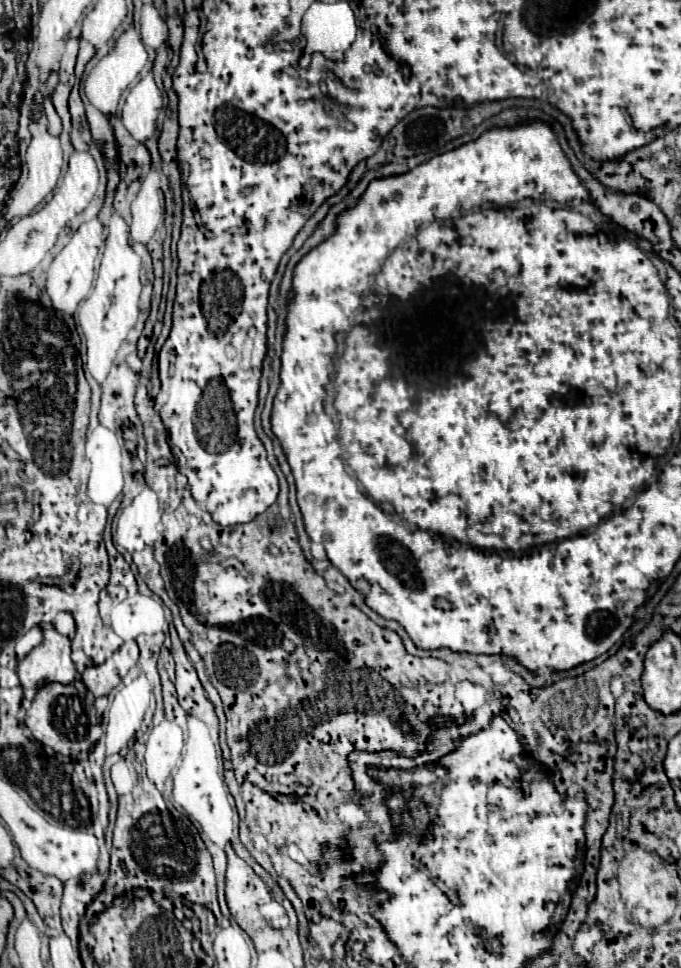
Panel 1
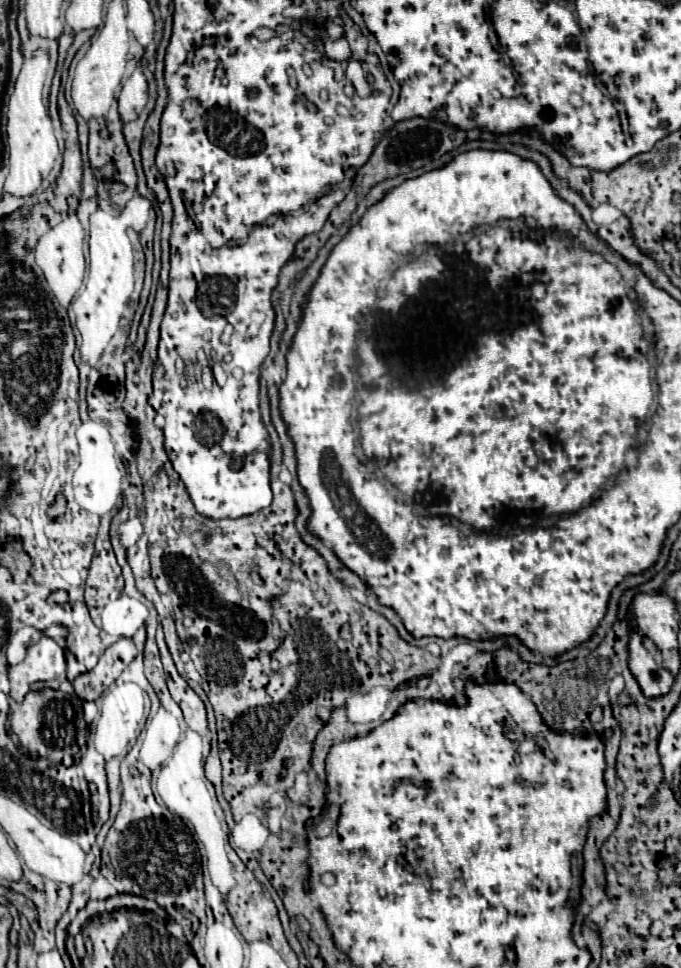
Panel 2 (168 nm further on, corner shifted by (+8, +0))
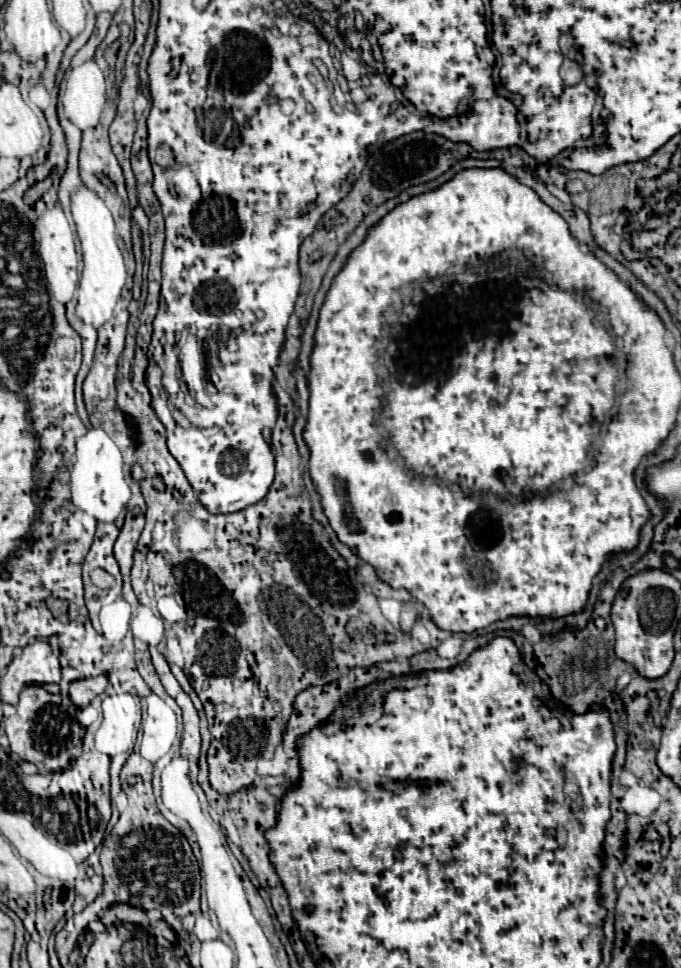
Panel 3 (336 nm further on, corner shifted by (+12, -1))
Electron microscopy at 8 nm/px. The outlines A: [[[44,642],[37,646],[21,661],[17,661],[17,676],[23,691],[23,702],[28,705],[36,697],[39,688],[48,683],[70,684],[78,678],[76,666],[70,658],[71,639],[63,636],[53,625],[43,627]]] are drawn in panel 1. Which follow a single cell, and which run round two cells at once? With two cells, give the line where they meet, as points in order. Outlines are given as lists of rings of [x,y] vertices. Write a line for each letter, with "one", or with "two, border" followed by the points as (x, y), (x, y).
A: one

